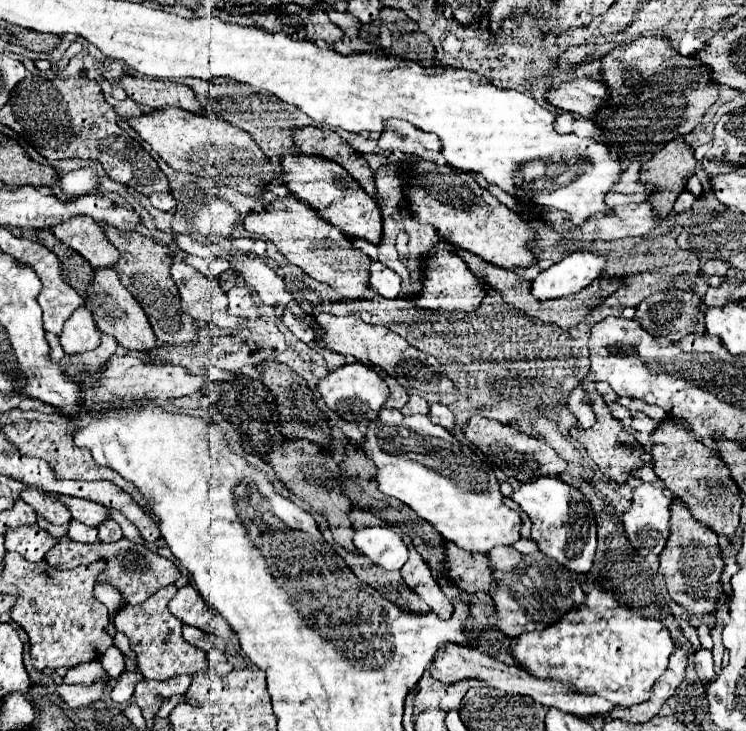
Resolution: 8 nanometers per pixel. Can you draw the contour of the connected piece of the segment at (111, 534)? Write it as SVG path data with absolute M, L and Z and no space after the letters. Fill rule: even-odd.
M107 521L107 523L99 525L97 529L99 529L99 539L101 539L103 543L119 541L119 539L123 537L123 533L121 533L121 527L119 527L115 521Z

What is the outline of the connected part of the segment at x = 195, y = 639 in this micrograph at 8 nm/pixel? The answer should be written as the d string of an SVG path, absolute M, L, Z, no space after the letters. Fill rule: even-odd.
M183 625L183 639L203 651L209 651L211 649L211 643L209 643L209 635L197 627L189 627L189 625Z

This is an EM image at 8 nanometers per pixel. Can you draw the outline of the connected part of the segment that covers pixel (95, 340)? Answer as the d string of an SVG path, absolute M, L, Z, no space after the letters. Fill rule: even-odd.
M79 307L63 327L61 347L65 355L79 355L97 349L101 343L101 333L93 321L93 313L87 307Z

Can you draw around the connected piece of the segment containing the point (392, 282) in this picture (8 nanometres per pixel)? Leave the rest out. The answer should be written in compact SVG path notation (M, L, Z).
M375 261L375 263L371 263L369 273L371 273L371 277L369 277L371 289L375 289L375 291L377 291L381 297L385 297L385 299L395 299L395 297L399 297L401 277L399 277L395 271L391 271L389 267L385 267L385 265L381 265L379 261Z

